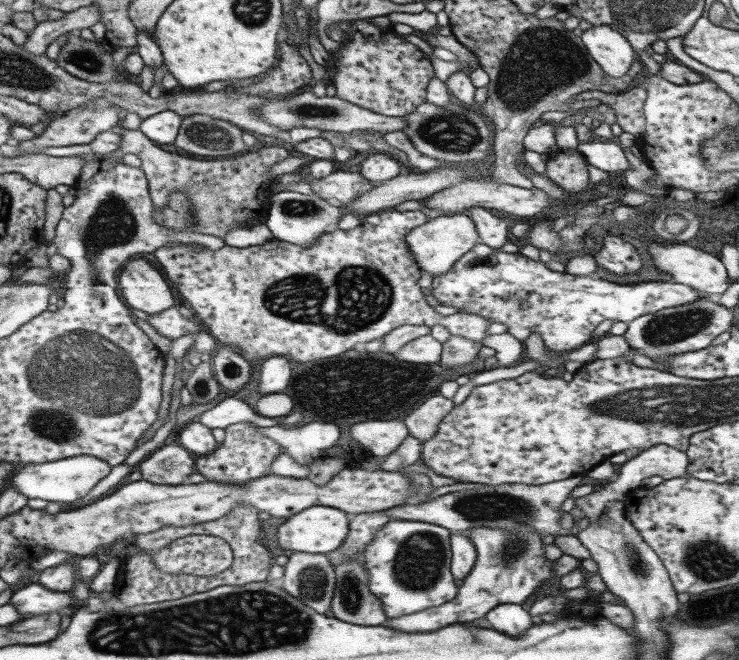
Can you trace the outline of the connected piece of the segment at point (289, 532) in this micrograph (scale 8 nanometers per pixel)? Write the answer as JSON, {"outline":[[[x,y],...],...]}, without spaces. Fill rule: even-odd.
{"outline":[[[311,506],[302,512],[289,517],[279,526],[277,538],[282,548],[293,552],[310,552],[310,554],[326,554],[338,549],[346,540],[350,531],[350,515],[330,506]]]}

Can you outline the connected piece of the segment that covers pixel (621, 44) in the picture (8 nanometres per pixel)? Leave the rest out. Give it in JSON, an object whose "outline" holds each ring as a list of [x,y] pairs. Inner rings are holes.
{"outline":[[[592,26],[582,33],[581,38],[589,56],[600,64],[605,74],[614,78],[624,76],[637,60],[632,44],[612,26]]]}

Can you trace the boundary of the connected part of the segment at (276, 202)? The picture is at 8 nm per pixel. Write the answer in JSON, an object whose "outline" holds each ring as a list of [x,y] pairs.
{"outline":[[[283,191],[270,196],[267,204],[267,216],[264,225],[271,231],[273,238],[296,244],[297,246],[313,246],[318,235],[337,228],[343,216],[339,206],[333,206],[317,195],[304,195],[298,192]]]}

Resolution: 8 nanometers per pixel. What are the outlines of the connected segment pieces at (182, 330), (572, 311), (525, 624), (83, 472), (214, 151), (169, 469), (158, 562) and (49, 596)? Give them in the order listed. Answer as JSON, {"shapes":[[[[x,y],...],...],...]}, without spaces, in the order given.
{"shapes":[[[[176,306],[158,312],[158,314],[148,314],[148,323],[156,329],[162,336],[171,340],[186,336],[186,334],[208,332],[207,328],[199,320],[187,320],[183,318]]],[[[481,242],[466,252],[446,274],[434,276],[431,286],[432,294],[440,304],[454,306],[459,312],[477,314],[491,322],[502,323],[508,327],[507,333],[520,341],[525,341],[532,333],[539,333],[551,353],[577,350],[590,340],[596,327],[604,320],[628,324],[646,314],[655,314],[659,310],[682,304],[692,304],[709,294],[674,280],[644,281],[624,285],[600,279],[595,275],[574,276],[566,272],[560,273],[552,271],[540,261],[534,262],[519,254],[496,251]]],[[[499,604],[486,613],[484,617],[490,628],[508,636],[524,636],[532,626],[532,616],[527,606],[520,604]]],[[[80,455],[43,464],[26,464],[20,471],[16,469],[10,475],[5,488],[16,488],[22,496],[30,500],[40,498],[48,502],[72,503],[86,496],[102,478],[110,474],[110,471],[111,467],[99,458]]],[[[196,113],[182,117],[173,143],[195,155],[231,157],[251,149],[242,140],[243,131],[231,122]]],[[[162,444],[146,456],[134,469],[142,474],[142,479],[158,484],[180,485],[194,473],[195,461],[190,452],[176,444]]],[[[186,535],[160,548],[152,556],[152,561],[160,571],[166,573],[211,577],[228,569],[234,562],[234,556],[230,544],[224,539],[210,535]]],[[[36,581],[14,591],[9,603],[14,604],[16,610],[23,616],[53,613],[66,606],[80,605],[74,601],[72,590],[69,592],[54,592],[54,590],[44,588]]]]}

